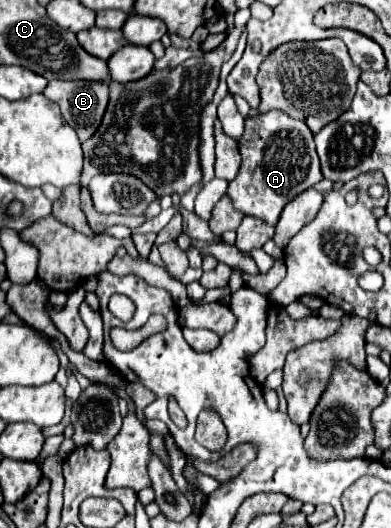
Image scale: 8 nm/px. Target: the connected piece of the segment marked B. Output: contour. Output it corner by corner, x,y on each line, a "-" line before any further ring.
50,81
42,93
60,105
62,117
76,129
80,141
98,129
108,103
106,81

